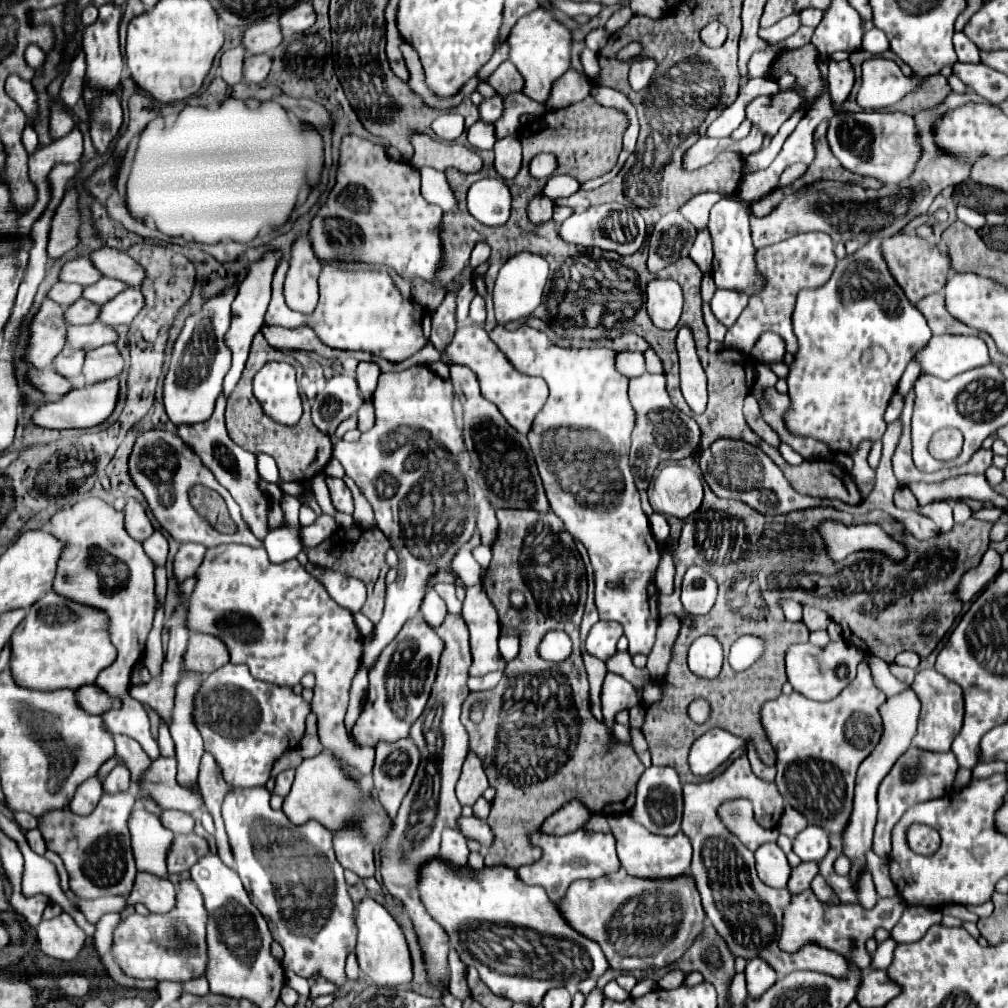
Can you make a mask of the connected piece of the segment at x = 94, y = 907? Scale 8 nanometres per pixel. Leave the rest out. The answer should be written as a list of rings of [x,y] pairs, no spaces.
[[[102,897],[102,899],[96,899],[96,901],[78,899],[78,907],[90,923],[96,923],[104,913],[122,911],[126,907],[126,901],[128,901],[128,897]]]

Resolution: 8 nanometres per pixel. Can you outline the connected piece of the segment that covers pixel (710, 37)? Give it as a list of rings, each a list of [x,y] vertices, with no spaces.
[[[712,21],[710,25],[706,25],[706,27],[702,29],[700,37],[702,37],[702,41],[704,41],[706,45],[716,47],[716,45],[724,43],[724,39],[726,39],[726,27],[724,27],[722,23],[718,23],[718,21]]]

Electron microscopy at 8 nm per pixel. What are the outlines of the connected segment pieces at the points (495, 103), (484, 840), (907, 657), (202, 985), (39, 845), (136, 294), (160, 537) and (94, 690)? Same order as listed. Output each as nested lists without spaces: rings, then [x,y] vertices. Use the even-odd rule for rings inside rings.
[[[496,93],[494,97],[484,99],[484,101],[478,105],[478,109],[480,109],[480,119],[482,119],[482,121],[486,121],[486,123],[494,123],[494,121],[502,115],[502,111],[504,111],[502,97]]]
[[[460,815],[458,817],[458,831],[468,837],[468,839],[474,839],[482,845],[482,851],[486,853],[494,841],[494,833],[490,829],[490,825],[484,821],[484,819],[478,819],[478,817],[464,817]]]
[[[904,651],[896,657],[896,663],[898,665],[904,665],[904,667],[910,667],[910,669],[918,669],[920,665],[920,655],[914,653],[914,651]]]
[[[194,977],[194,981],[186,981],[184,991],[192,993],[192,995],[206,995],[208,993],[208,981],[206,981],[206,977]]]
[[[30,829],[30,831],[26,831],[26,839],[28,839],[28,845],[32,847],[34,853],[44,855],[44,851],[46,851],[46,843],[44,843],[44,837],[42,837],[42,833],[40,833],[38,829]]]
[[[128,287],[120,295],[116,295],[112,301],[102,305],[100,321],[104,325],[116,327],[116,325],[130,325],[130,321],[142,311],[144,295],[138,287]]]
[[[154,531],[152,537],[144,541],[144,551],[154,563],[164,565],[166,563],[166,555],[168,555],[168,539],[164,537],[164,533],[162,531]]]
[[[84,685],[76,691],[76,697],[78,697],[78,703],[88,711],[88,713],[94,713],[94,715],[102,715],[110,709],[116,709],[116,707],[122,707],[122,699],[120,697],[110,697],[102,687],[98,685]]]

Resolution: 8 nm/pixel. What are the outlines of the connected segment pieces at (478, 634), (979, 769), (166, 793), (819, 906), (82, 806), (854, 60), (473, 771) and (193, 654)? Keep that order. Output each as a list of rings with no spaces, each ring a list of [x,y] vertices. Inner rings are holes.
[[[474,585],[466,589],[462,617],[470,629],[470,645],[472,645],[472,667],[470,675],[480,677],[494,667],[506,667],[506,661],[498,653],[498,635],[500,621],[496,607],[488,599],[482,585]]]
[[[990,761],[990,763],[980,763],[974,767],[974,779],[984,779],[984,777],[990,777],[994,773],[1000,773],[1000,771],[1006,771],[1006,761]]]
[[[160,757],[152,761],[152,767],[144,773],[142,797],[150,795],[162,809],[178,809],[186,813],[202,811],[202,793],[198,785],[186,789],[176,781],[176,759]]]
[[[806,889],[802,893],[792,895],[790,905],[784,909],[782,933],[780,933],[778,945],[786,953],[796,953],[798,949],[802,949],[802,945],[816,943],[816,945],[822,945],[830,951],[844,955],[846,959],[852,960],[859,969],[866,970],[871,965],[871,957],[866,951],[866,941],[870,937],[874,937],[878,927],[894,927],[900,921],[902,911],[906,906],[900,895],[892,898],[880,898],[872,909],[864,909],[862,905],[848,905],[848,903],[830,905],[830,903],[818,901],[816,895],[812,893],[812,889]]]
[[[98,775],[86,779],[74,793],[74,799],[70,801],[70,811],[76,815],[90,815],[92,809],[98,805],[102,797],[102,779]]]
[[[862,49],[850,55],[850,63],[852,63],[854,71],[856,71],[856,85],[854,85],[854,91],[852,91],[852,95],[850,95],[850,101],[854,101],[854,97],[856,97],[858,89],[860,89],[860,65],[862,65],[862,59],[864,59],[864,51],[862,51]]]
[[[468,753],[464,767],[462,767],[460,781],[456,785],[458,801],[462,805],[474,805],[486,789],[488,789],[488,779],[482,769],[482,761],[474,753]]]
[[[192,633],[188,641],[188,651],[184,657],[184,667],[188,671],[212,673],[230,661],[226,645],[218,641],[218,637],[210,637],[206,633]]]

